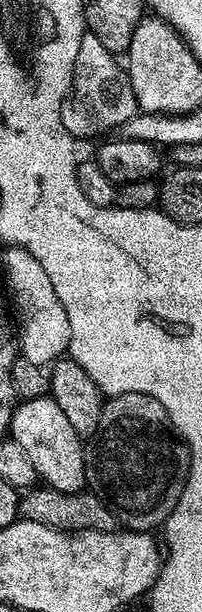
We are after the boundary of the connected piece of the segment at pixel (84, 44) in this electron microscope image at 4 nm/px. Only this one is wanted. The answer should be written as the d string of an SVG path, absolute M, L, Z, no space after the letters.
M87 32L80 40L80 52L76 52L74 61L74 85L62 104L64 128L75 140L82 140L88 134L98 130L118 127L122 121L139 113L138 101L132 92L130 76L123 63L96 36Z

